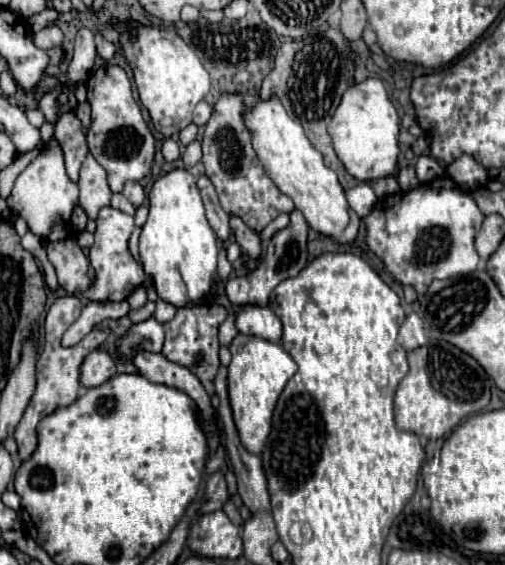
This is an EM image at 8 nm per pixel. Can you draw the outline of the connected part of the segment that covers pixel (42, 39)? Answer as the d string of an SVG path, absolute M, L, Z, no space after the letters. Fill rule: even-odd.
M49 25L49 27L41 29L41 31L37 31L33 35L33 41L35 41L35 45L39 49L45 49L47 51L47 49L53 49L53 47L59 47L61 45L63 33L61 33L61 29L57 25Z

